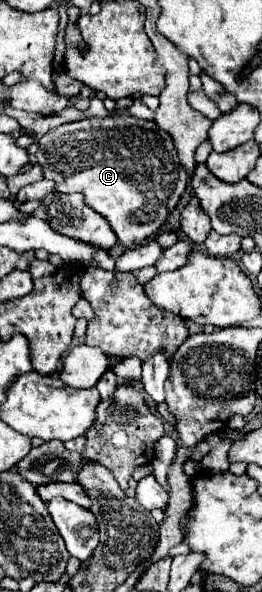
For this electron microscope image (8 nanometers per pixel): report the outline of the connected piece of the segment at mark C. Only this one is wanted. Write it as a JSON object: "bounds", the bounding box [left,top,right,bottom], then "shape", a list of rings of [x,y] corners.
{"bounds":[36,117,188,247],"shape":[[[88,117],[88,119],[76,121],[76,123],[64,123],[64,125],[56,127],[56,129],[50,129],[50,131],[38,141],[38,145],[40,145],[40,151],[36,153],[36,159],[38,159],[38,163],[40,163],[42,169],[44,169],[44,177],[56,181],[56,191],[60,191],[60,193],[80,191],[80,193],[84,193],[84,195],[86,195],[86,203],[88,203],[90,207],[94,207],[94,211],[98,211],[102,217],[106,217],[106,221],[110,221],[110,227],[114,229],[118,241],[120,241],[122,245],[126,245],[126,247],[136,247],[136,245],[148,241],[150,237],[154,237],[154,235],[158,233],[158,229],[166,223],[166,219],[168,219],[168,215],[170,215],[170,209],[174,209],[174,207],[178,205],[180,197],[184,195],[184,191],[186,191],[186,187],[188,187],[188,175],[186,175],[186,171],[182,169],[182,165],[180,165],[180,161],[178,161],[178,155],[176,155],[176,151],[174,151],[174,143],[170,141],[170,135],[164,135],[154,121],[144,121],[144,119],[136,119],[136,117]]]}

